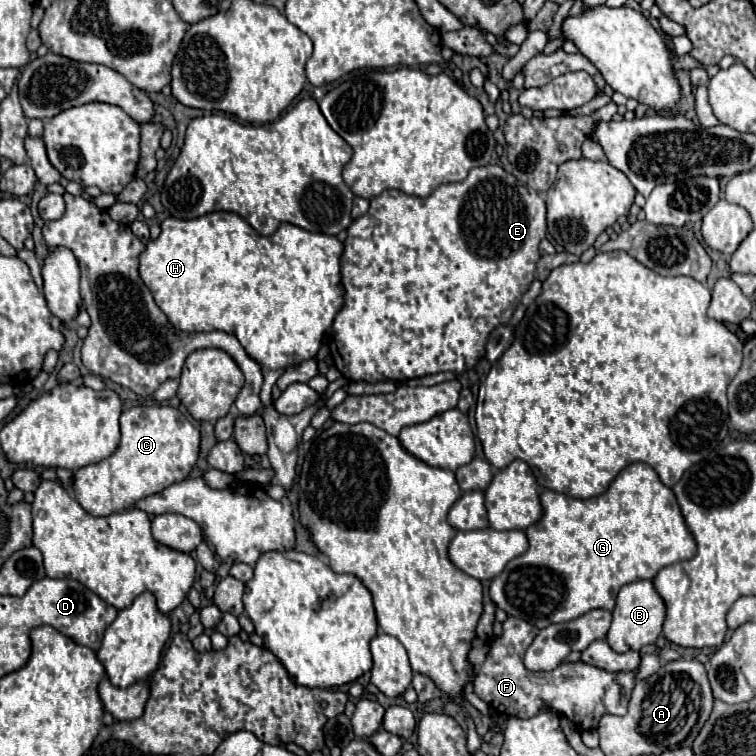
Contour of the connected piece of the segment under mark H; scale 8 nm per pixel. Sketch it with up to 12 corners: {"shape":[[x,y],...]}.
{"shape":[[167,218],[139,274],[265,402],[345,306],[337,236]]}

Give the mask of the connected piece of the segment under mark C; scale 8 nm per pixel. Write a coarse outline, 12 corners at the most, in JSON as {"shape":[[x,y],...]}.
{"shape":[[173,406],[121,414],[121,444],[75,472],[93,516],[185,480],[199,430]]}

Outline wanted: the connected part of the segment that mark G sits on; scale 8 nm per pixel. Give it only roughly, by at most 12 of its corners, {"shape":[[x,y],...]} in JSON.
{"shape":[[643,462],[601,496],[541,494],[529,550],[489,596],[537,628],[613,610],[691,560]]}

